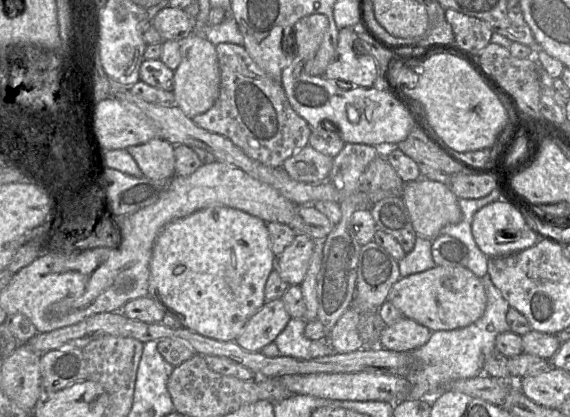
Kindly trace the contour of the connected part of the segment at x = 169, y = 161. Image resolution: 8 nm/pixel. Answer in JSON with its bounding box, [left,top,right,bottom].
[127,138,175,180]

